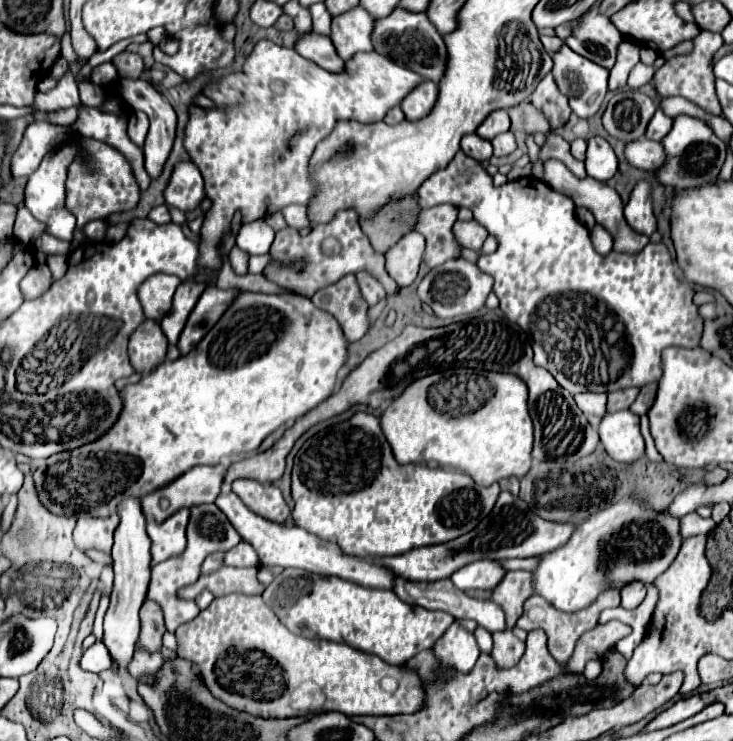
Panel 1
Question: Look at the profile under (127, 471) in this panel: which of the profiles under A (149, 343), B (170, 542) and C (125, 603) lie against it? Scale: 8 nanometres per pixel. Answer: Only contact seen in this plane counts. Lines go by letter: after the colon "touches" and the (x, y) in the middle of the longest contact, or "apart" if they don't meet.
A: touches (155, 367)
B: apart
C: touches (124, 498)

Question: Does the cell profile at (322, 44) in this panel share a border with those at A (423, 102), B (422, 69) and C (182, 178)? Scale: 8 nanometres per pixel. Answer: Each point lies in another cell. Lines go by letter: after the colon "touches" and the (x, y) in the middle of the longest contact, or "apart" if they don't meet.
A: apart
B: apart
C: apart

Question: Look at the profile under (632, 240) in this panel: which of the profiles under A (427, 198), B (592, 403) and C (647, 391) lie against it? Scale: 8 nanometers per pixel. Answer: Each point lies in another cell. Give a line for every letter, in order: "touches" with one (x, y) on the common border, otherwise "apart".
A: touches (560, 192)
B: apart
C: apart

